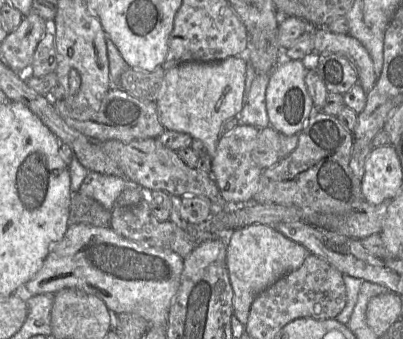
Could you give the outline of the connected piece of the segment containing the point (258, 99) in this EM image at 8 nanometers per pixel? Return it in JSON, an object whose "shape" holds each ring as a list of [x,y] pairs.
{"shape":[[[257,73],[255,76],[246,102],[239,113],[239,123],[251,125],[258,129],[270,126],[270,121],[266,109],[266,91],[270,74]]]}

